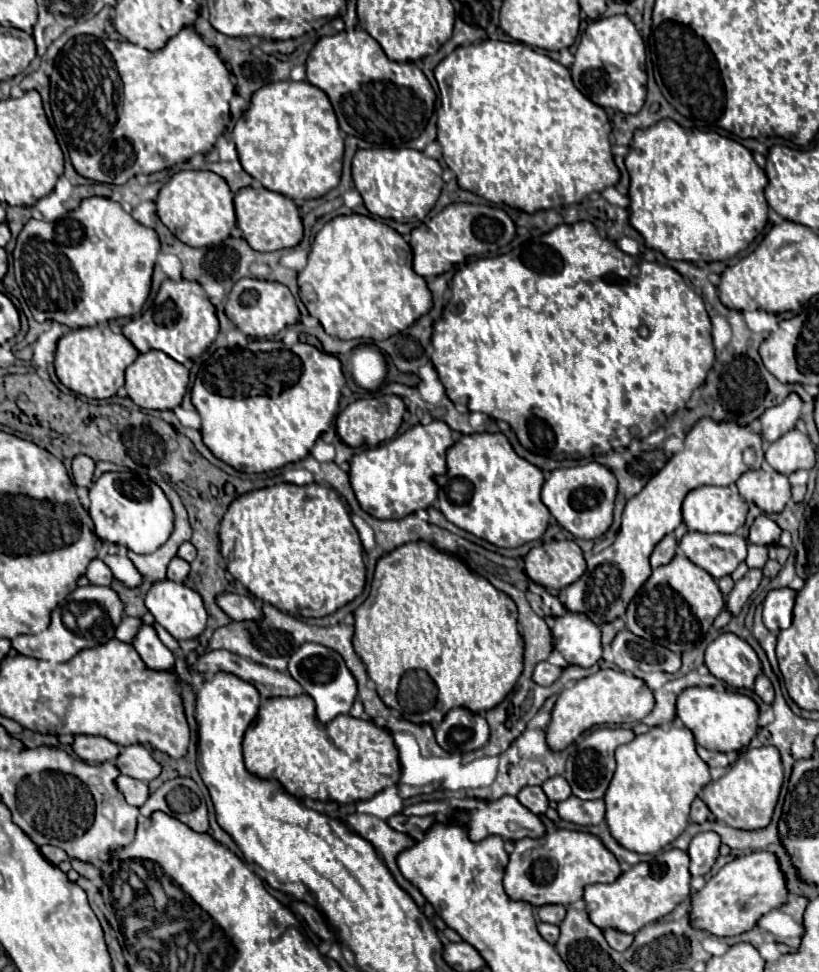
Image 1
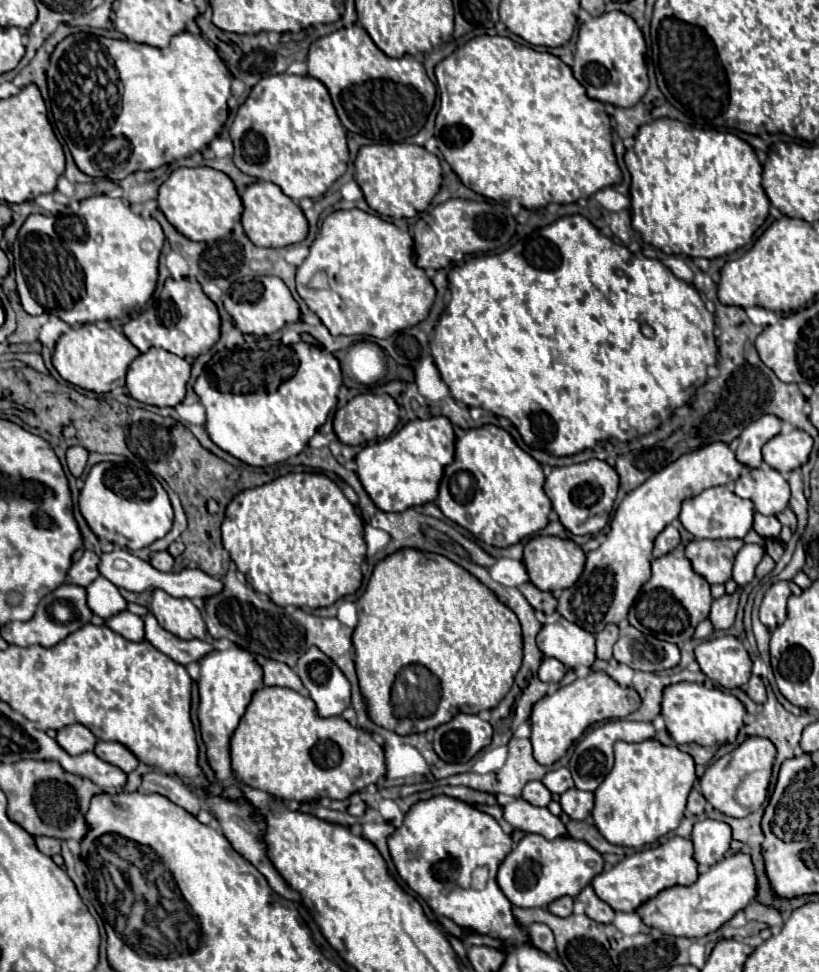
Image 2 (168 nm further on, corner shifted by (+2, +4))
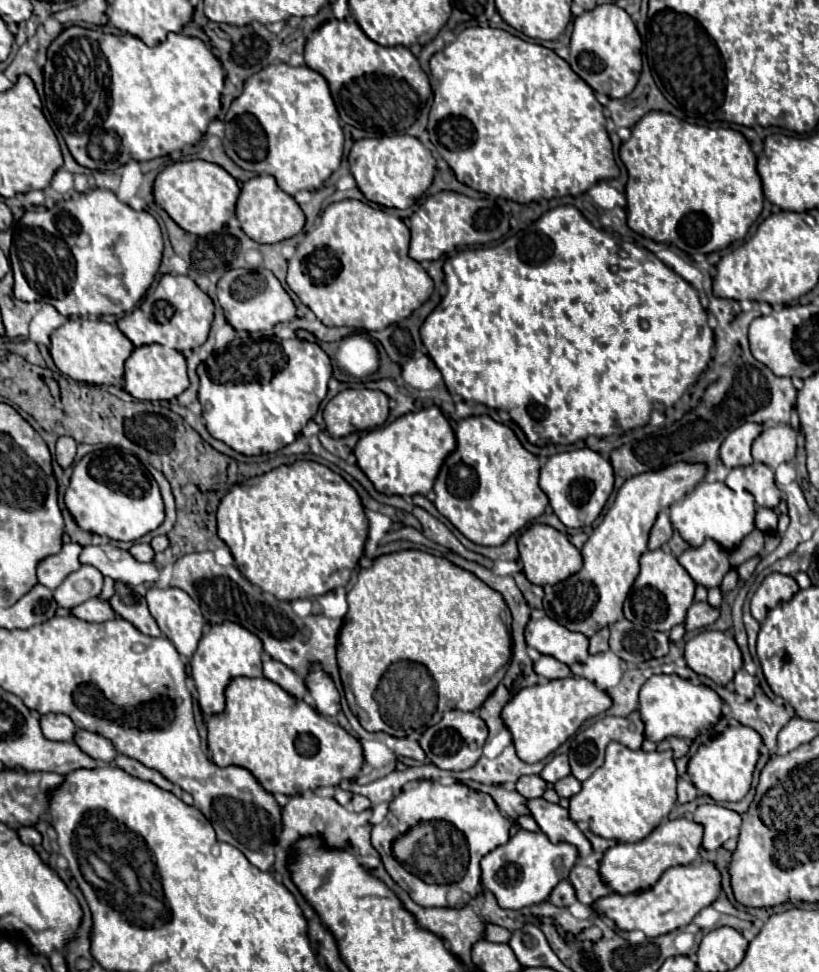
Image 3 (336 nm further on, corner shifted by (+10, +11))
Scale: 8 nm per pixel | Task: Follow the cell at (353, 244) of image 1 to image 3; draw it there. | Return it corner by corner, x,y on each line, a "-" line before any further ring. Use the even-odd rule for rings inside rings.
342,200
330,204
318,226
306,234
296,254
288,261
286,284
316,314
324,326
350,326
362,330
384,330
386,326
408,318
432,294
432,278
408,256
410,230
404,221
372,208
360,200

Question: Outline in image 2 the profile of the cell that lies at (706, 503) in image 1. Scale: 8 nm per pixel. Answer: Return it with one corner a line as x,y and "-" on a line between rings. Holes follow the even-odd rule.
710,487
682,503
680,521
684,529
694,535
694,539
744,539
752,529
754,505
734,495
728,487

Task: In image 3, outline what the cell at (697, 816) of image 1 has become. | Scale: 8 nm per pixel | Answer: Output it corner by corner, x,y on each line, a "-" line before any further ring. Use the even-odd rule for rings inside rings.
680,778
678,780
678,802
686,804
686,802
692,802
696,796
698,796
698,790
694,788
694,784

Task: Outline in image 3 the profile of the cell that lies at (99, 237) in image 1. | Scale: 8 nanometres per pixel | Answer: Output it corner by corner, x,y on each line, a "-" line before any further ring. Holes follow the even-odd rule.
94,188
56,202
50,210
26,212
14,228
10,266
14,272
14,296
22,302
48,302
67,317
124,316
143,299
162,258
162,232
148,212
136,212
122,204
114,192

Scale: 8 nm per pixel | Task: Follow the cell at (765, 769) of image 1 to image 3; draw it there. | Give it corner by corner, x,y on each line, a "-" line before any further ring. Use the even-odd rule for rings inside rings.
730,726
718,738
702,744
688,762
688,776
692,784
716,802
740,802
752,784
752,774
760,756
762,738
748,726

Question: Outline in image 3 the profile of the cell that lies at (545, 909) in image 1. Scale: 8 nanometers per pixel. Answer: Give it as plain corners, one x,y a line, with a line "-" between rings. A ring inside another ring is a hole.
566,880
566,882
560,882
560,884
552,890
548,902
552,902
554,906
570,906
572,902
576,902
576,894
574,894
574,888
570,886
570,882
568,882
568,880

